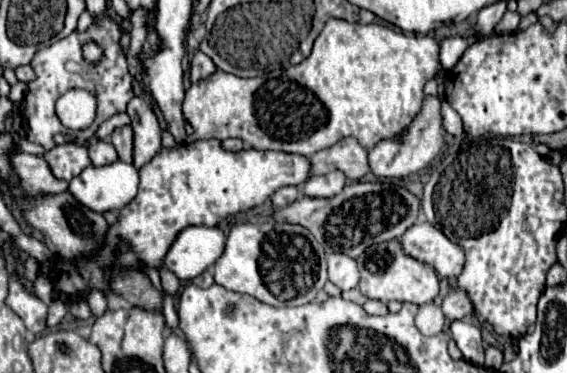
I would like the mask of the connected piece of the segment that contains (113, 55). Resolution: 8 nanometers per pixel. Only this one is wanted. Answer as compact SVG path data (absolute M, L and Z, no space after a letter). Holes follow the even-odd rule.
M104 16L104 20L94 20L94 24L84 32L72 32L68 38L40 50L34 58L32 58L32 68L36 72L36 80L28 84L28 92L24 96L26 100L26 110L22 112L22 118L26 122L26 130L28 130L28 140L30 142L38 142L42 144L46 150L54 148L54 136L56 134L70 134L76 138L78 144L84 144L94 132L88 130L70 130L66 126L62 126L62 122L58 122L58 116L54 112L54 104L56 100L66 94L72 88L84 88L90 94L96 96L98 100L98 112L96 112L96 128L108 120L112 114L118 112L126 112L126 104L130 102L132 94L132 76L128 72L126 66L126 58L124 52L120 48L120 30L118 26ZM84 42L94 42L102 46L102 58L94 64L88 62L82 54L82 44Z

